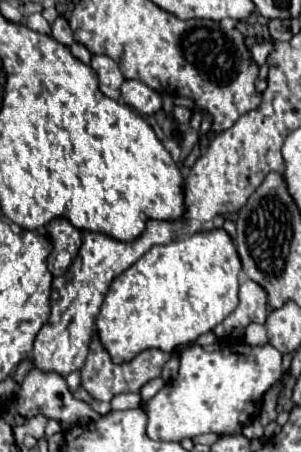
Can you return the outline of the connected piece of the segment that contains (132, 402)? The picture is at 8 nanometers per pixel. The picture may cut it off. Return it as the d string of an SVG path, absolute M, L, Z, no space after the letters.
M121 393L121 395L115 395L111 399L111 407L117 411L121 409L137 409L143 405L143 399L139 393Z

